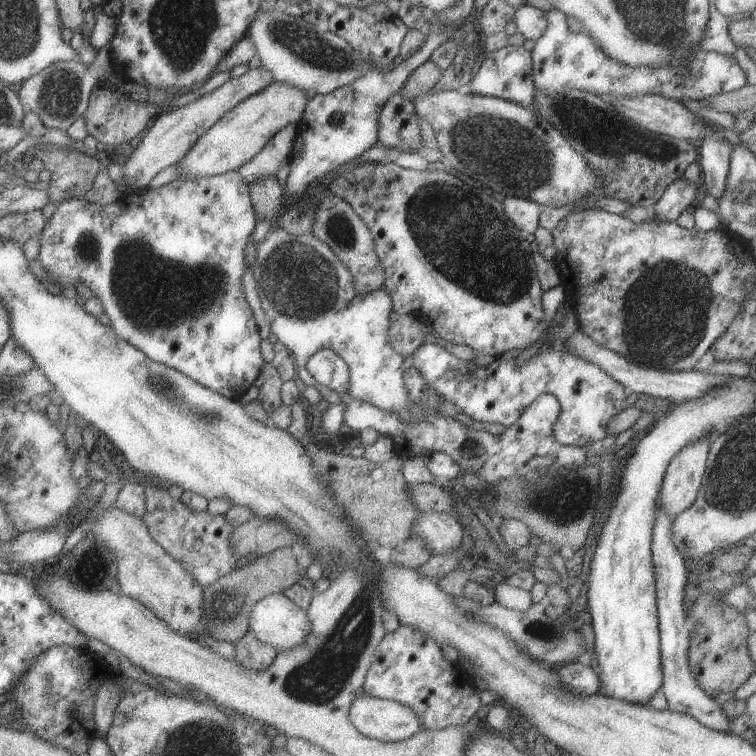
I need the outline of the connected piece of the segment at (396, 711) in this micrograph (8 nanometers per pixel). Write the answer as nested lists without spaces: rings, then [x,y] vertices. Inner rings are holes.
[[[367,694],[351,702],[349,722],[357,728],[359,734],[381,742],[401,742],[423,730],[411,708]]]

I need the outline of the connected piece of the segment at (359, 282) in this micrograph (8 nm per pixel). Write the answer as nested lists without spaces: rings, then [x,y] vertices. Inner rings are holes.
[[[327,194],[327,202],[323,206],[319,206],[319,210],[317,210],[311,234],[317,240],[321,240],[339,258],[339,262],[351,272],[353,288],[355,288],[357,296],[369,296],[375,290],[383,290],[385,270],[375,254],[375,240],[369,232],[369,228],[365,226],[365,222],[355,214],[355,210],[351,208],[351,204],[347,200]]]

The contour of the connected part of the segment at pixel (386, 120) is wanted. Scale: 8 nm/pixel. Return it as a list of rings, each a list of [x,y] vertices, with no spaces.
[[[393,94],[379,112],[377,144],[385,148],[397,148],[401,152],[417,152],[421,148],[421,128],[415,114],[415,106],[403,94]]]

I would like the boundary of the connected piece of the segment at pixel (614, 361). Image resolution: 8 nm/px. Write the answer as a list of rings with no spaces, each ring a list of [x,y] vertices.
[[[581,330],[575,332],[569,340],[565,340],[557,348],[563,348],[571,356],[577,356],[577,358],[601,368],[609,378],[613,378],[615,382],[625,386],[625,390],[631,392],[631,394],[635,392],[635,394],[647,394],[649,398],[669,398],[673,404],[683,404],[683,402],[689,402],[689,400],[697,400],[707,392],[713,392],[717,388],[725,388],[733,380],[731,376],[709,374],[707,366],[693,368],[691,372],[667,372],[667,370],[657,370],[657,368],[641,368],[637,364],[631,364],[625,356],[619,356],[617,352],[611,352],[609,348],[605,348],[601,344],[595,344],[595,340],[591,340]]]

